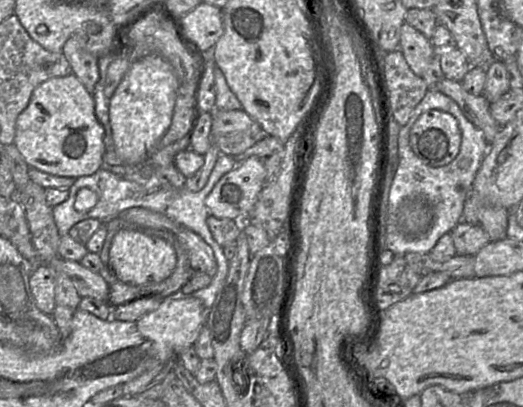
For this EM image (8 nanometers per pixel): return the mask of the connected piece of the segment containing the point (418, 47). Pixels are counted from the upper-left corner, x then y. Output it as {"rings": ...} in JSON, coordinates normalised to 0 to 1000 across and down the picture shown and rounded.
{"rings":[[[772,54],[765,74],[763,108],[788,177],[809,192],[830,138],[830,115],[822,96]]]}

